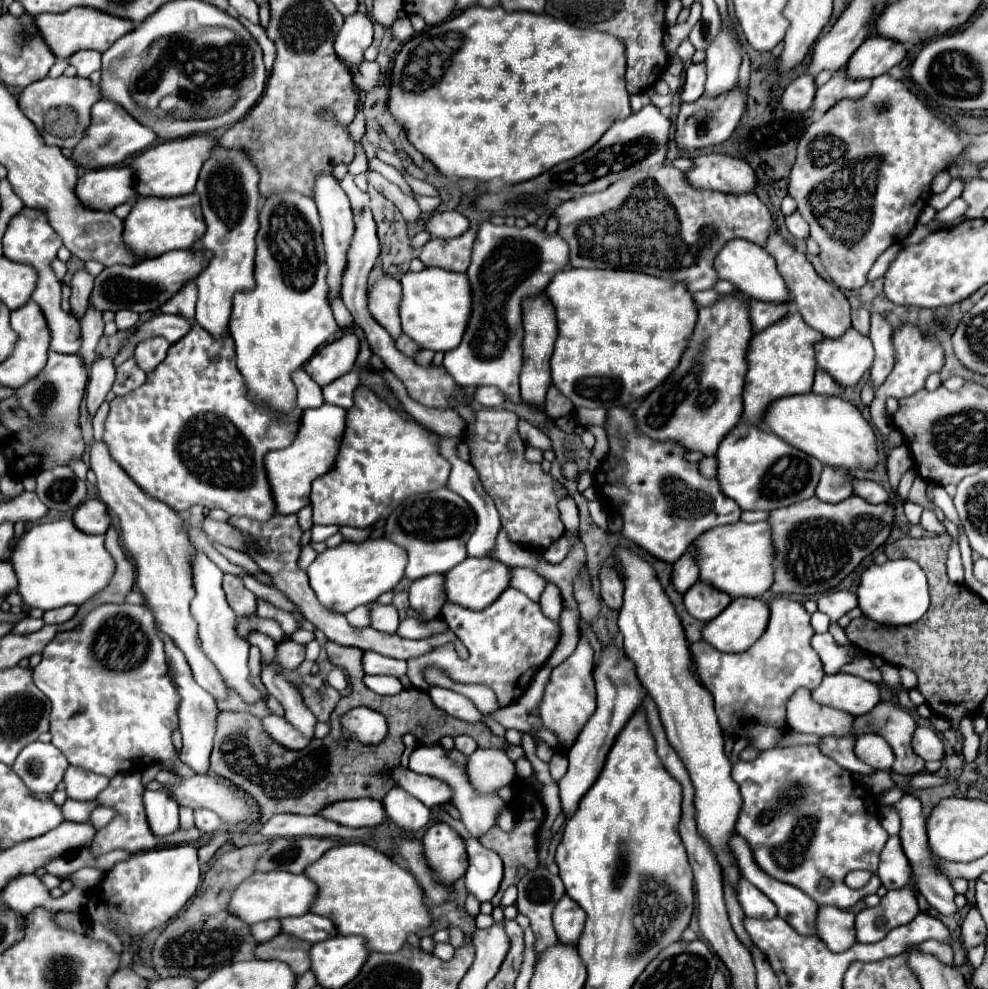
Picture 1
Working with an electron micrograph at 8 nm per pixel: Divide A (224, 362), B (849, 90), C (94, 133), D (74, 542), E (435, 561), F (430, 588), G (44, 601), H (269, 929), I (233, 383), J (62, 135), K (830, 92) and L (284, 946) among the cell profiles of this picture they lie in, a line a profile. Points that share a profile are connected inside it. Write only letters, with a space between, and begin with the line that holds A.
A I
B K
C
D G
E
F
H
J
L

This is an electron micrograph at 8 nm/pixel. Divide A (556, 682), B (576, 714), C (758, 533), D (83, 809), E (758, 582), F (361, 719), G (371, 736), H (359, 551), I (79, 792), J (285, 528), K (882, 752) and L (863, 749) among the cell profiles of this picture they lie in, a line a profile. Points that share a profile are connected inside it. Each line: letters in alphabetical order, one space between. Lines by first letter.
A B
C E
D
F G
H
I
J
K L

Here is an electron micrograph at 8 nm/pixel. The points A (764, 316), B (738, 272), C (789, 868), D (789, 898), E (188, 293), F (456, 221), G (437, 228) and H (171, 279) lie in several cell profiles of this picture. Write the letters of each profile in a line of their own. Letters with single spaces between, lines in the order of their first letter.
A
B
C
D
E
F G
H

